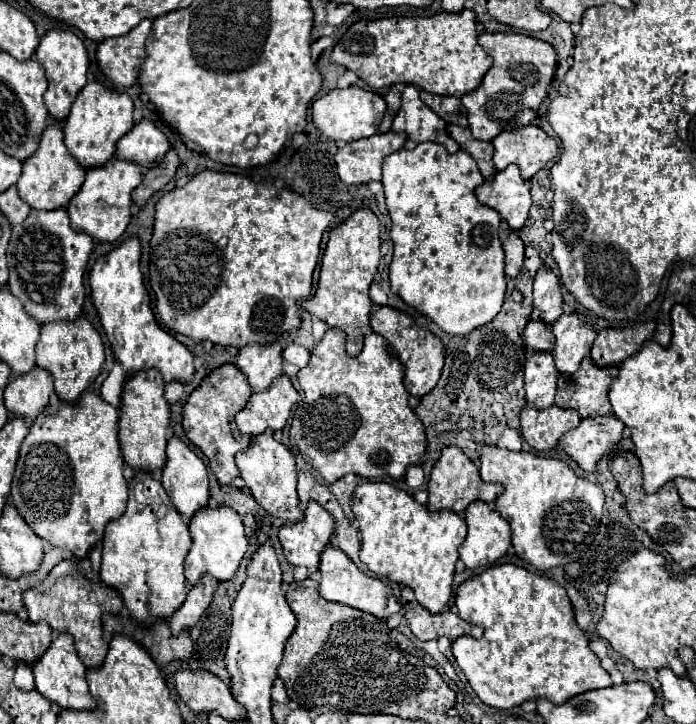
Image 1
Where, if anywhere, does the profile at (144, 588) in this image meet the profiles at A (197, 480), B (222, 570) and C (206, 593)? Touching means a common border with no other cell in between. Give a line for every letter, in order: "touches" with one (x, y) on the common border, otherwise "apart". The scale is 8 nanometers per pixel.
A: touches (170, 497)
B: touches (187, 552)
C: touches (181, 604)

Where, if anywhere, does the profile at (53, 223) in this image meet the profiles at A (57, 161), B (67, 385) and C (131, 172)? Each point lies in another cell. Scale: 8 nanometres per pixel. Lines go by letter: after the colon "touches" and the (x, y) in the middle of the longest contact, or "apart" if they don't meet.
A: touches (48, 209)
B: touches (62, 319)
C: touches (75, 228)

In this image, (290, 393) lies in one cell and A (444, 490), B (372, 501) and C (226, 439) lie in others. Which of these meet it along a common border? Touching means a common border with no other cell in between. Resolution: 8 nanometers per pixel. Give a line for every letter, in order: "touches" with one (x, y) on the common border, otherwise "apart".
A: apart
B: apart
C: touches (236, 415)

